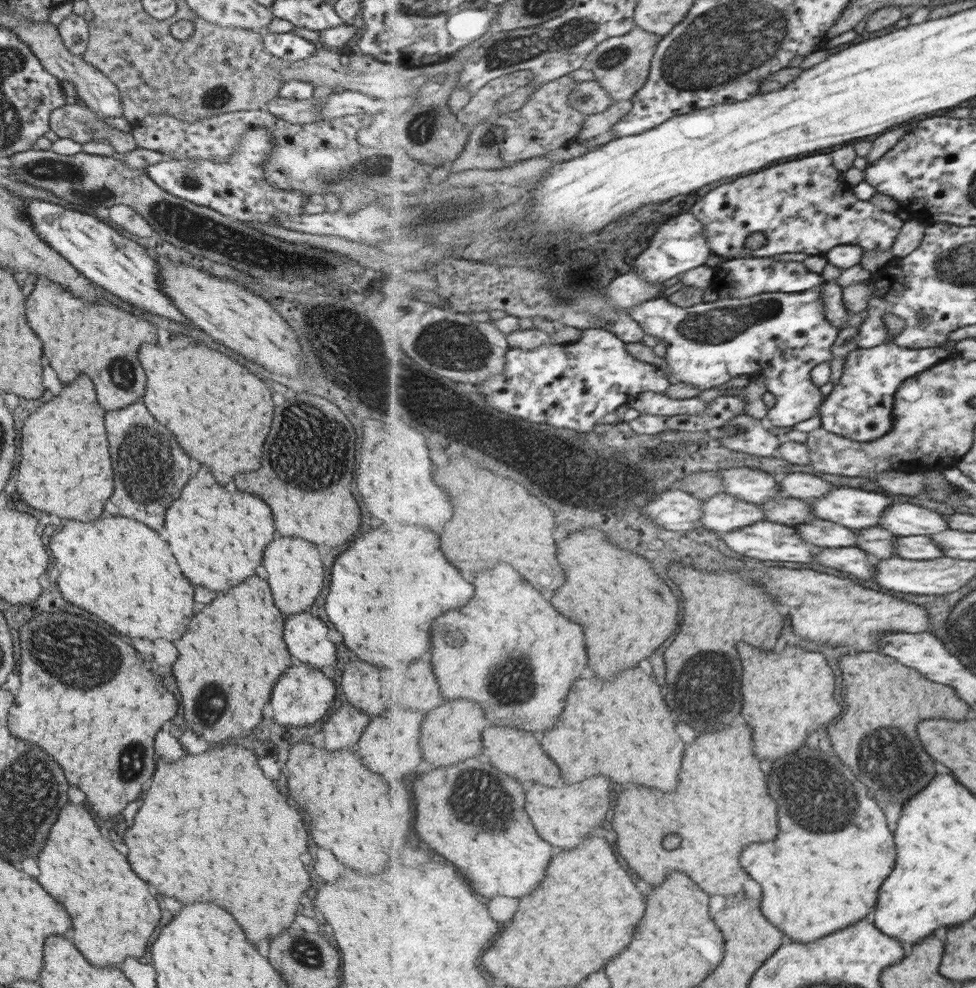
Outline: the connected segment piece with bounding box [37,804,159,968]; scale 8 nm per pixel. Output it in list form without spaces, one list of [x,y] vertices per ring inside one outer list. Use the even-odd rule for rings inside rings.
[[[67,804],[61,808],[55,824],[49,830],[49,838],[45,840],[43,852],[37,856],[37,866],[39,866],[39,886],[55,898],[65,912],[71,918],[73,924],[73,942],[75,948],[81,952],[81,956],[95,968],[107,968],[107,966],[117,966],[121,964],[127,956],[131,958],[141,958],[149,936],[155,932],[155,926],[159,922],[159,908],[155,898],[149,894],[149,884],[139,880],[123,854],[119,854],[111,844],[107,844],[97,826],[93,824],[93,818],[83,806]]]

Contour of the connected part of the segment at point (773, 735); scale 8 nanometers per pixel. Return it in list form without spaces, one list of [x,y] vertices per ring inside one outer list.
[[[751,644],[739,646],[739,654],[745,666],[745,680],[743,680],[743,696],[745,696],[745,710],[743,716],[755,730],[755,746],[759,758],[779,760],[787,758],[789,754],[797,752],[805,746],[807,738],[817,732],[821,726],[831,724],[841,714],[841,704],[833,698],[835,694],[835,672],[829,666],[827,658],[819,652],[809,652],[802,647],[785,646],[780,653],[771,650],[757,650]]]

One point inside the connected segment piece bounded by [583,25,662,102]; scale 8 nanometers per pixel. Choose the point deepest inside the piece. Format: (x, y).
(622, 64)

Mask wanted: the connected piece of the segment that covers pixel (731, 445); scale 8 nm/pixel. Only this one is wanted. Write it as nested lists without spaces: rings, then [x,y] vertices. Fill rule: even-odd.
[[[747,414],[734,416],[723,426],[724,432],[718,440],[729,450],[754,454],[755,456],[777,456],[784,437],[765,430],[763,422]]]

